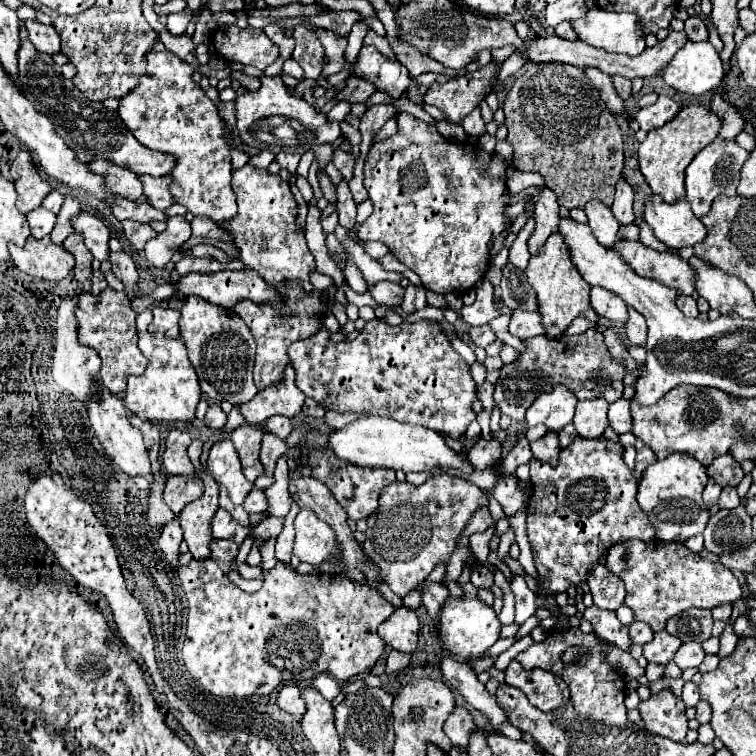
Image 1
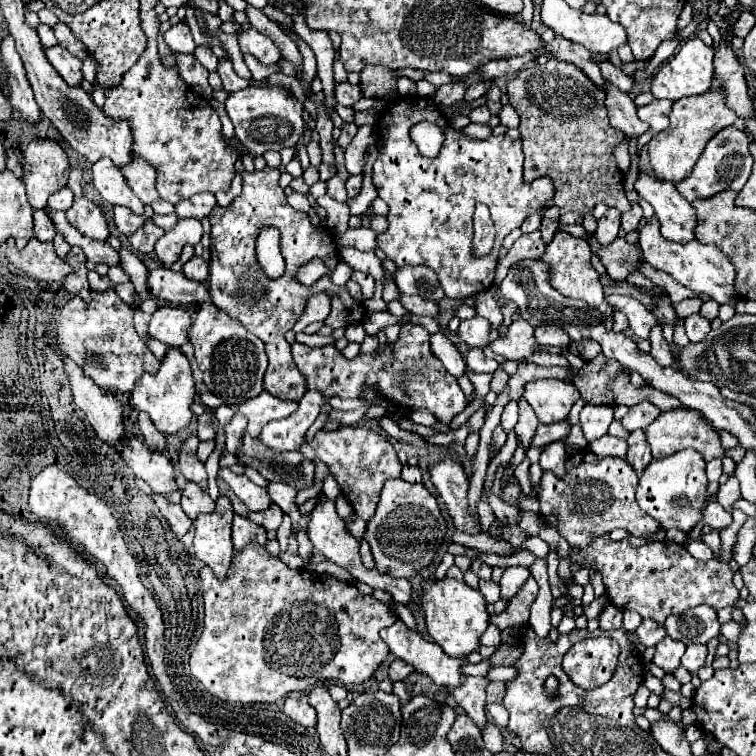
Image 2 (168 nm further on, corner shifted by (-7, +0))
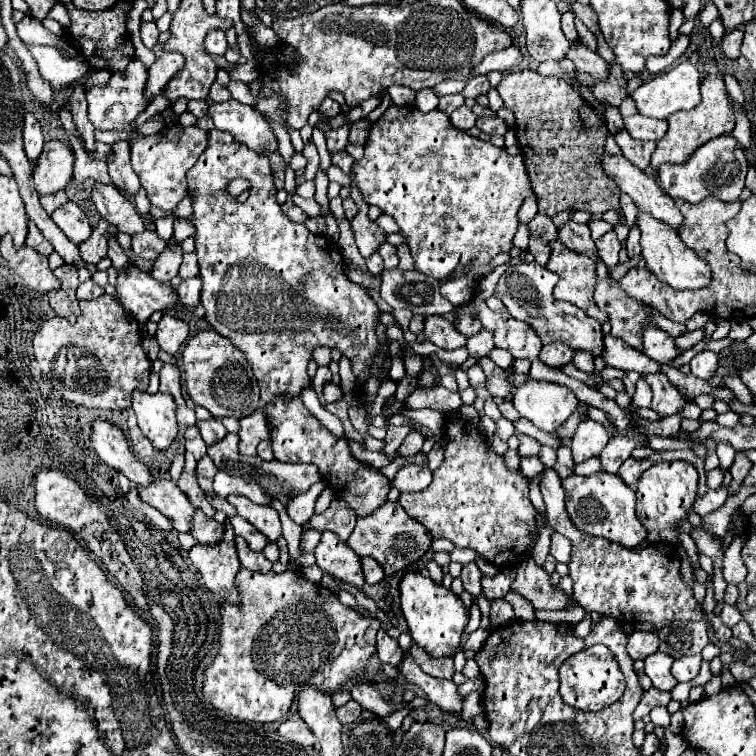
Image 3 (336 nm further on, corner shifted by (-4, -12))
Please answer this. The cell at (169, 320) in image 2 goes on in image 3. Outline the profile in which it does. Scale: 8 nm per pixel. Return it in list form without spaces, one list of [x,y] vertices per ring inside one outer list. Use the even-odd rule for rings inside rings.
[[[164,314],[162,320],[158,322],[156,328],[156,340],[160,344],[160,350],[164,350],[166,354],[178,354],[180,346],[184,344],[186,336],[188,336],[188,324],[176,316]]]

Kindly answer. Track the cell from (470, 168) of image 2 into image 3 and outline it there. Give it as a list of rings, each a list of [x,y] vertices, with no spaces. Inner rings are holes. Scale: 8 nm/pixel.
[[[390,104],[390,108],[372,124],[370,136],[364,144],[364,158],[354,162],[354,176],[364,200],[378,206],[384,214],[390,214],[400,226],[400,234],[410,248],[416,270],[440,280],[442,296],[456,308],[474,298],[480,278],[494,270],[490,266],[492,258],[500,252],[512,250],[518,210],[528,196],[534,196],[522,154],[512,156],[492,142],[482,142],[480,138],[456,130],[440,110],[424,114],[416,106]],[[470,260],[476,260],[476,264],[468,276],[448,278],[458,264],[468,264]]]

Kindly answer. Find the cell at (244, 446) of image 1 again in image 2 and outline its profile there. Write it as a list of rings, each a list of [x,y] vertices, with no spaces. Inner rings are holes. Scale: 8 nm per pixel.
[[[235,412],[231,422],[225,426],[225,446],[229,452],[235,452],[235,448],[239,448],[239,436],[243,436],[245,426],[247,426],[245,416]]]

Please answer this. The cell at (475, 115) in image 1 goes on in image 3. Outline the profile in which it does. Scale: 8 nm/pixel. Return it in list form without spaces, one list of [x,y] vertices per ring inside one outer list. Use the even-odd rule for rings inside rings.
[[[492,116],[492,118],[478,118],[476,120],[476,128],[478,130],[482,130],[482,132],[486,132],[486,134],[500,134],[500,136],[504,136],[506,134],[506,124],[504,124],[504,120],[502,118],[498,118],[498,116]]]

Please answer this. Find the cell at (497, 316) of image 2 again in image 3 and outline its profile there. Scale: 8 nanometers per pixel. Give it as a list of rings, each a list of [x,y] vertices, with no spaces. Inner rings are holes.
[[[492,348],[490,350],[490,354],[488,354],[500,368],[508,368],[510,364],[512,364],[512,356],[508,356],[508,352],[504,352],[504,350],[500,350],[500,348]]]

